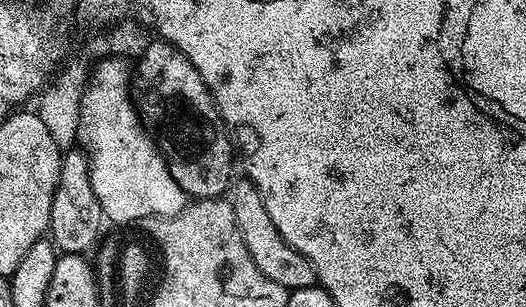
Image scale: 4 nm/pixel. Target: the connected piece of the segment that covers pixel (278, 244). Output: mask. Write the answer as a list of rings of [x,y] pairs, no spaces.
[[[242,176],[229,187],[228,197],[232,204],[232,212],[236,212],[236,228],[240,228],[240,236],[252,256],[256,260],[256,268],[268,276],[268,280],[276,280],[276,284],[284,284],[286,290],[299,290],[315,285],[314,269],[303,254],[296,252],[296,248],[289,246],[276,232],[276,224],[268,216],[264,208],[264,200],[260,200],[260,192],[250,183],[250,179]]]

